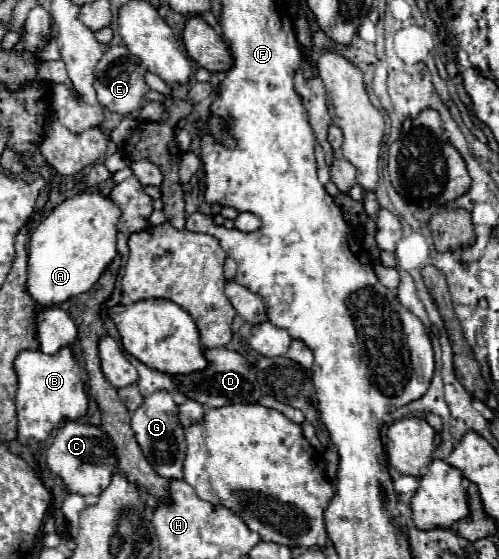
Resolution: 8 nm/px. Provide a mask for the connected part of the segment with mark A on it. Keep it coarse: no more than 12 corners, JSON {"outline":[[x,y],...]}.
{"outline":[[62,201],[30,233],[26,291],[58,305],[116,257],[120,209]]}

